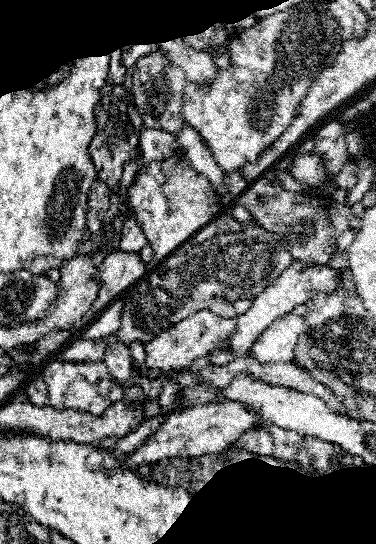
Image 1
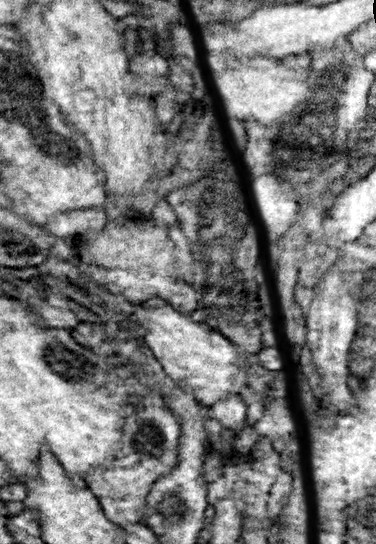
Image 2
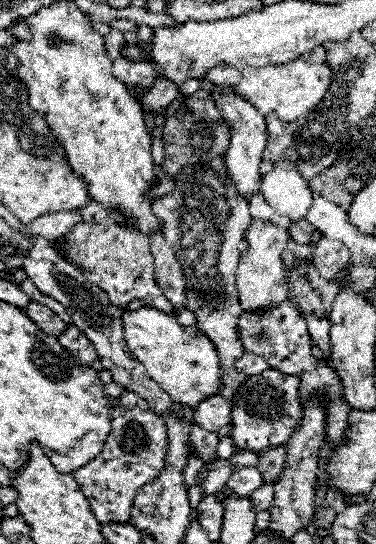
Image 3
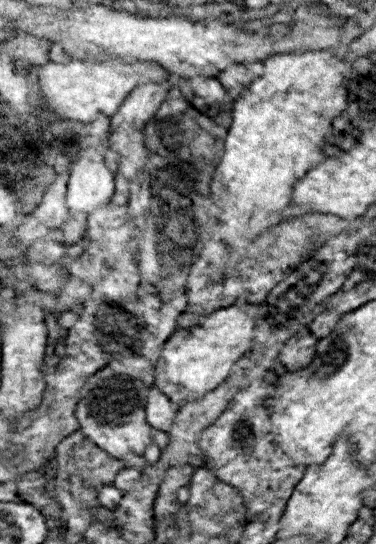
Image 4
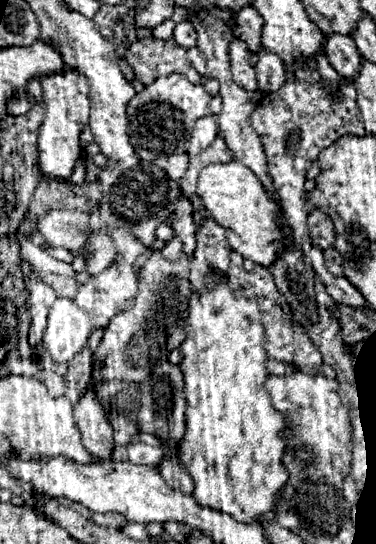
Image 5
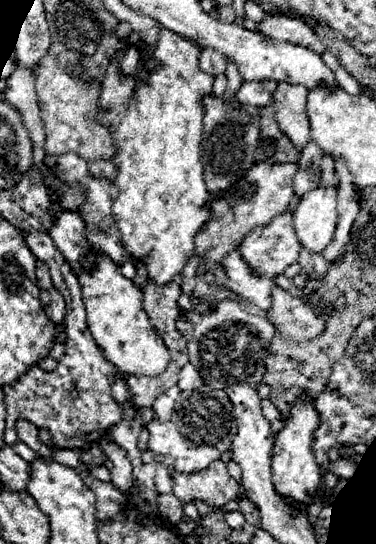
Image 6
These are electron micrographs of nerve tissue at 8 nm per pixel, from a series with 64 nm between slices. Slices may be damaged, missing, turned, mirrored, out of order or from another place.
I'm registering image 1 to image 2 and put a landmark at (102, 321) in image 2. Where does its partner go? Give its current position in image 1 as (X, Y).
(113, 204)

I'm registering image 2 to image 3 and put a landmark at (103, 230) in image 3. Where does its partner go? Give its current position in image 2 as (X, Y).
(117, 227)

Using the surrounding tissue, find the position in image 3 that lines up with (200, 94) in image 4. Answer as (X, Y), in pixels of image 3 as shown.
(175, 94)

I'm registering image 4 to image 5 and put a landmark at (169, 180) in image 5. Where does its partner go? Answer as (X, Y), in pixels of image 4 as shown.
(140, 353)

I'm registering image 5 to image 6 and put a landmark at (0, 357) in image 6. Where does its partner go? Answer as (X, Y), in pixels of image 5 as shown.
(368, 173)

